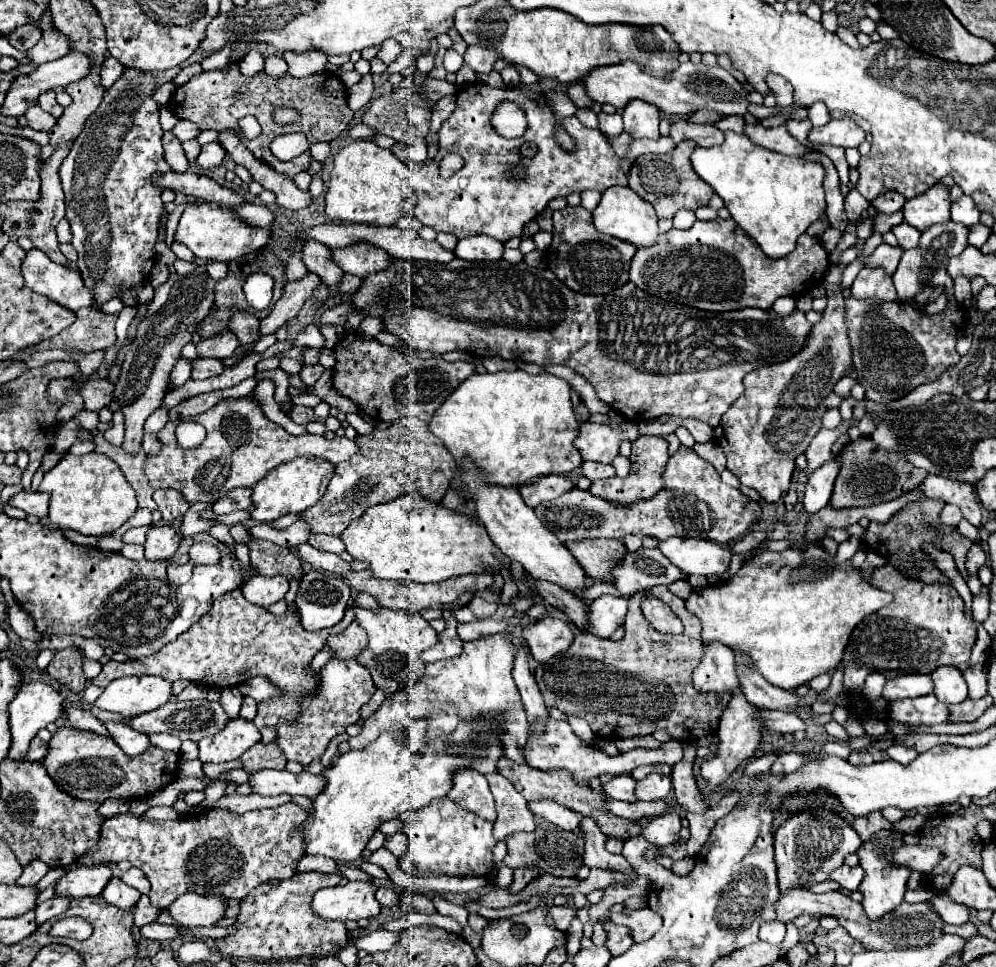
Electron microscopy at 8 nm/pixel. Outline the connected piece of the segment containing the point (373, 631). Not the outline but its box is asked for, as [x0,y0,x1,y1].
[354,608,438,698]

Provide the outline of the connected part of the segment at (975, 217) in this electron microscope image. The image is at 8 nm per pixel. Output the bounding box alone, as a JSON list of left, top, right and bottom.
[952,196,980,226]

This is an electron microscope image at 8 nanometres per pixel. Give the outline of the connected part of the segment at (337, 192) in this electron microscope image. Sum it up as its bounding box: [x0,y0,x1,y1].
[324,140,416,226]

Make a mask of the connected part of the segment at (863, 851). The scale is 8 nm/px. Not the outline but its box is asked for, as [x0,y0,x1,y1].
[856,830,910,920]

